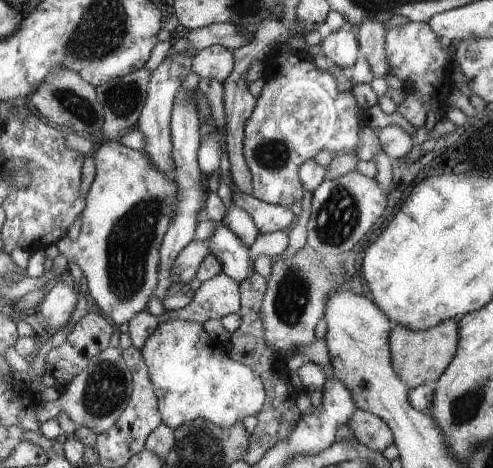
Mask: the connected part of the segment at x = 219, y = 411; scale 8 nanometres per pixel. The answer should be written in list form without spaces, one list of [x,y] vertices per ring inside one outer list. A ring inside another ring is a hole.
[[[180,319],[159,323],[140,351],[167,428],[177,430],[196,418],[213,422],[221,428],[230,428],[263,410],[266,390],[262,377],[247,365],[234,361],[226,345],[211,338],[199,323]]]

